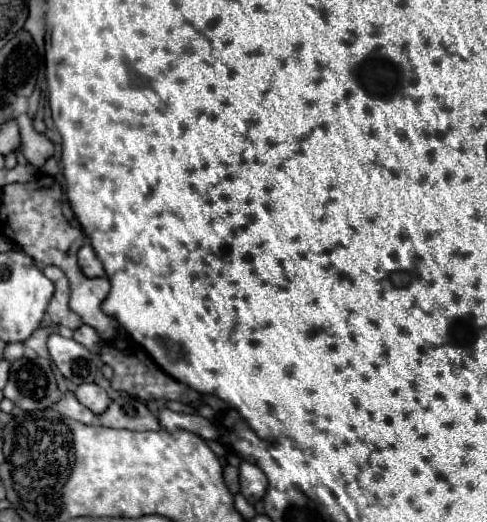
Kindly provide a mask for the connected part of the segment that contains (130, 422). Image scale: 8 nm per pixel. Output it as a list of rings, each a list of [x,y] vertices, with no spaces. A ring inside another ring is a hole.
[[[118,397],[110,403],[106,413],[102,413],[100,423],[104,427],[114,429],[130,429],[130,431],[158,431],[160,421],[150,413],[150,409],[132,397]]]

